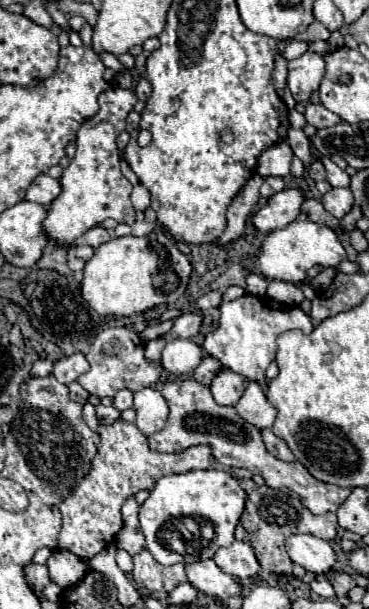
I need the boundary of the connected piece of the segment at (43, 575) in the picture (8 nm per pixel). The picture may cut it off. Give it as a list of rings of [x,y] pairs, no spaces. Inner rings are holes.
[[[29,563],[25,567],[25,577],[27,577],[27,583],[33,587],[35,593],[39,593],[45,585],[51,583],[47,567],[45,565],[37,565],[37,563]]]

